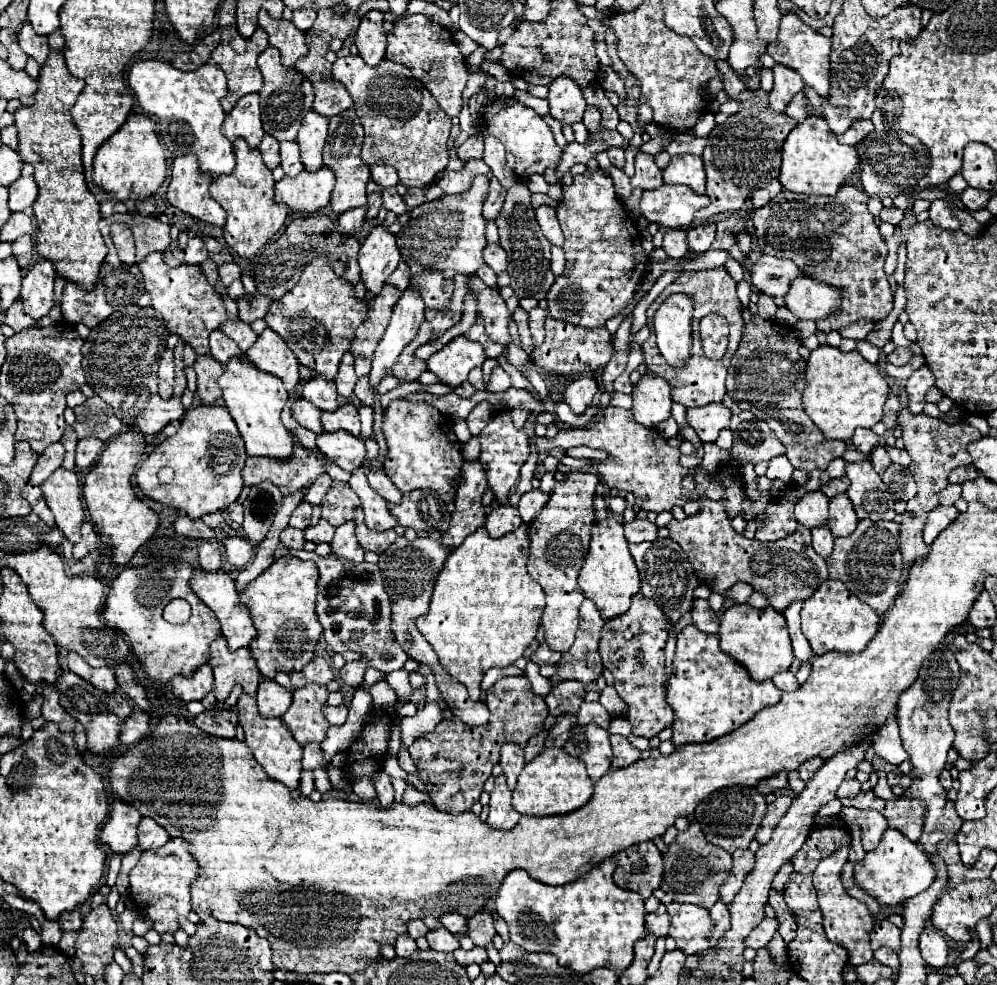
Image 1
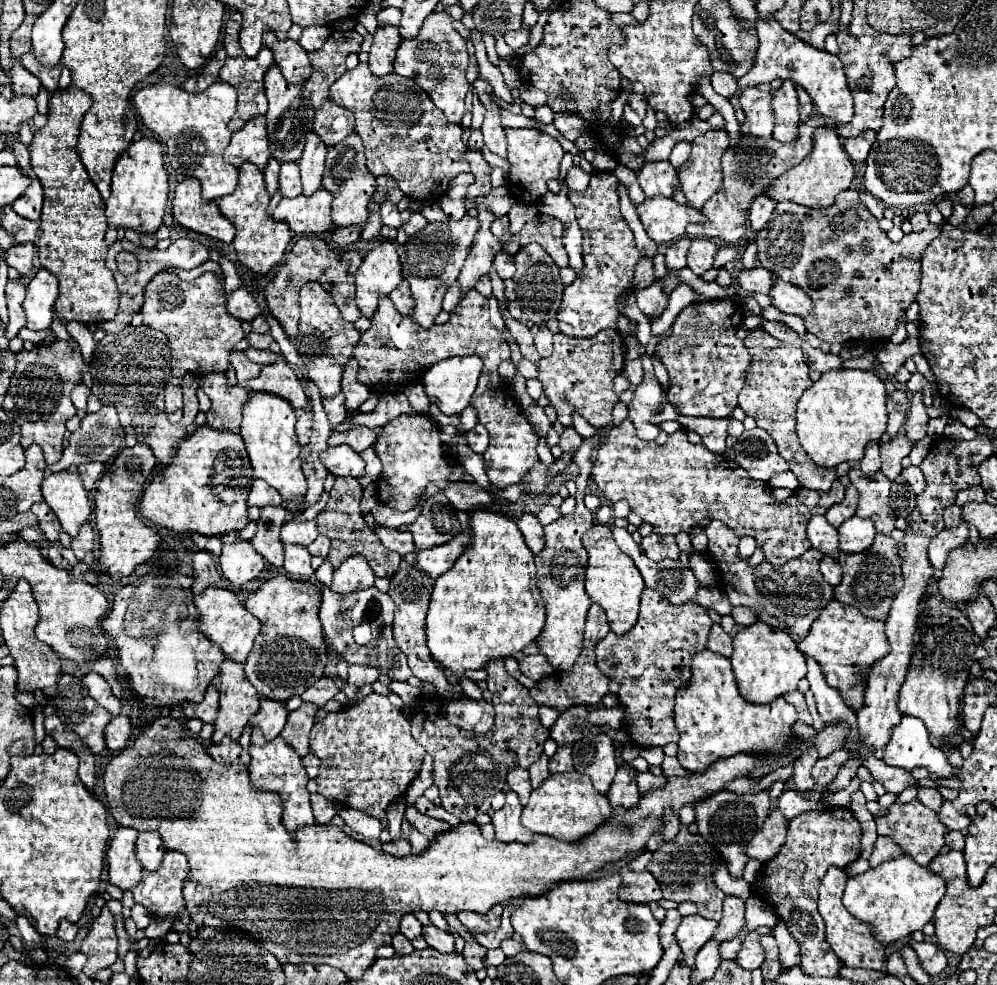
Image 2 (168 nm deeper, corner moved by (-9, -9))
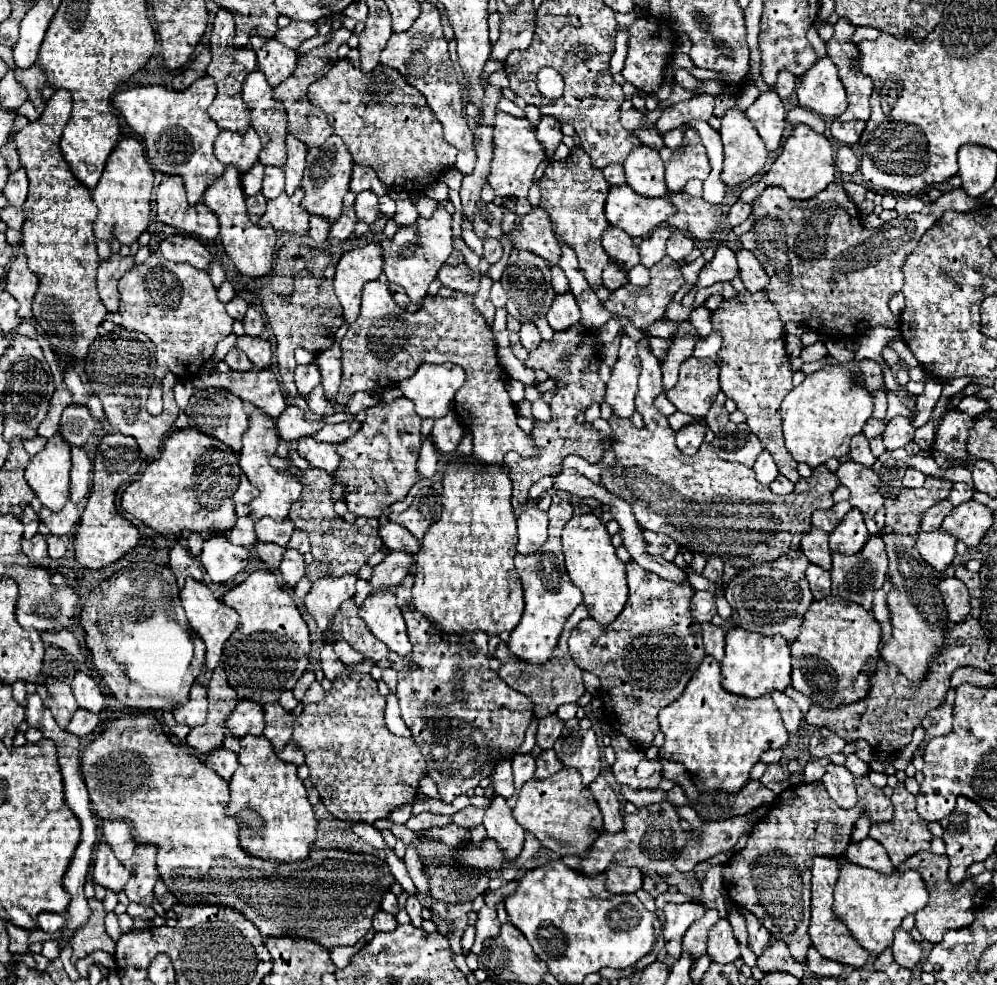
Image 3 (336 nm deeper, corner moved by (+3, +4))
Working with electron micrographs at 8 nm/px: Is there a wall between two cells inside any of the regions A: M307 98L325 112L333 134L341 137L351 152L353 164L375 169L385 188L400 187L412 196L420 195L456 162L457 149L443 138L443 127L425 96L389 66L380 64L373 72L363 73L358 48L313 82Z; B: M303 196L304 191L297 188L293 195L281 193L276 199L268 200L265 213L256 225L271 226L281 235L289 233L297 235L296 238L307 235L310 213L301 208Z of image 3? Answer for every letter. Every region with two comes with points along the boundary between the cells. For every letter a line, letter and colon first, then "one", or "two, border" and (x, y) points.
A: one
B: one

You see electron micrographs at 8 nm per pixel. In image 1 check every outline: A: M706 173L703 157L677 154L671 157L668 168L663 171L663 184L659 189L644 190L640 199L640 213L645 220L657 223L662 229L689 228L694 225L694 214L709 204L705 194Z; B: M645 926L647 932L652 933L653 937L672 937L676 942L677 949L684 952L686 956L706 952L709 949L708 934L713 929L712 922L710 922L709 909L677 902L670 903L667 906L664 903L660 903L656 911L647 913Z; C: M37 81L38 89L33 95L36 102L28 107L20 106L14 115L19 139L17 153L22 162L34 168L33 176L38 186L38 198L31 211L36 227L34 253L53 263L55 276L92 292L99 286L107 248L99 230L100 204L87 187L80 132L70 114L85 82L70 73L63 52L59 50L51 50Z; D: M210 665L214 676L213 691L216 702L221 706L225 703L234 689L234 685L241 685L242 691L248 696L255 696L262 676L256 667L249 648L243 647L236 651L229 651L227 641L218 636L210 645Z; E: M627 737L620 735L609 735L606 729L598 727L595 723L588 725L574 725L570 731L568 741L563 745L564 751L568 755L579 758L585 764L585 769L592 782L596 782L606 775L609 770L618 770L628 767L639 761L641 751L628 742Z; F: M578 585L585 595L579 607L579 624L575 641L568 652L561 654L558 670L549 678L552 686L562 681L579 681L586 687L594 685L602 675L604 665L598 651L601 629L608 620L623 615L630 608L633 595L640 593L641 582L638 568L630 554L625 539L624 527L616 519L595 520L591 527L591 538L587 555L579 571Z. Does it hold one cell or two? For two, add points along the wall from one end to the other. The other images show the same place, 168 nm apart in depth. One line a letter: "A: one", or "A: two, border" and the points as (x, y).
A: two, border (663, 184), (682, 185), (697, 194), (704, 194)
B: two, border (667, 906), (669, 921), (669, 935)
C: one
D: one
E: two, border (609, 735), (608, 739), (612, 751), (609, 763), (610, 769)
F: two, border (585, 598), (589, 598), (596, 605), (599, 615), (604, 622)

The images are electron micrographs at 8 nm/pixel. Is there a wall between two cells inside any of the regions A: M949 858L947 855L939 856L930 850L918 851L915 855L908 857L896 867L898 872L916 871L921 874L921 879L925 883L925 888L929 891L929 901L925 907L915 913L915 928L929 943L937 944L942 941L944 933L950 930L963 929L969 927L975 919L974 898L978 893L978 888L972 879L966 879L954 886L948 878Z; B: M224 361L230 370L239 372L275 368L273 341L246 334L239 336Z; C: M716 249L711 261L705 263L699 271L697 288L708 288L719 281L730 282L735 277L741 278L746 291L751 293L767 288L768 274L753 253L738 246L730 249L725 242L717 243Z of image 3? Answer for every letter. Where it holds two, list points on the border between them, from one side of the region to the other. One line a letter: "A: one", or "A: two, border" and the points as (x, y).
A: one
B: two, border (234, 347), (244, 352), (254, 368)
C: two, border (735, 249), (734, 254), (740, 277)

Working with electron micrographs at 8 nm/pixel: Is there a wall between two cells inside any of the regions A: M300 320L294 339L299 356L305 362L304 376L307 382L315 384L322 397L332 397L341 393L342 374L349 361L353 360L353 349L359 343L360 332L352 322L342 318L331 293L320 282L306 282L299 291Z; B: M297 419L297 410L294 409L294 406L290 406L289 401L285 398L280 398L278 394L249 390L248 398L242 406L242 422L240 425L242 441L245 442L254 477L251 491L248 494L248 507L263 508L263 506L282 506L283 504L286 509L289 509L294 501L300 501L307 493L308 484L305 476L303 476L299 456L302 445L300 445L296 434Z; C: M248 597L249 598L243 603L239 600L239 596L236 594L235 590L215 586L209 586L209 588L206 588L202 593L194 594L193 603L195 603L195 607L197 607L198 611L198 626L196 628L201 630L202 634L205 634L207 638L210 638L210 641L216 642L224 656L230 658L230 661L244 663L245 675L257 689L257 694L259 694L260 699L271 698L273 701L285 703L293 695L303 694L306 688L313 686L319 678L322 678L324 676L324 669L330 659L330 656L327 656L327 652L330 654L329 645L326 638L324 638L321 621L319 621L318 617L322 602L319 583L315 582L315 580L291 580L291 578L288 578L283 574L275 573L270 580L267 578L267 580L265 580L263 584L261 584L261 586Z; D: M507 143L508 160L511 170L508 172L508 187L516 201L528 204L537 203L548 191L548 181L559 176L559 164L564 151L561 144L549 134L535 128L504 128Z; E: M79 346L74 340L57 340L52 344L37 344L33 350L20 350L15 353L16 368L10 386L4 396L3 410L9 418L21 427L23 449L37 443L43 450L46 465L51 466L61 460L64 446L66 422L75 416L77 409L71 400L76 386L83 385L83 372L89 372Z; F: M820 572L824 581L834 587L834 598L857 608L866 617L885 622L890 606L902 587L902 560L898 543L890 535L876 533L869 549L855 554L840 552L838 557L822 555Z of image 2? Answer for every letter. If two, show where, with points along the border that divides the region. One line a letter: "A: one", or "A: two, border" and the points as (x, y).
A: one
B: two, border (254, 477), (260, 477), (272, 486), (280, 494), (283, 503)
C: two, border (244, 603), (244, 607), (260, 624), (260, 630), (254, 637), (252, 648), (244, 663)
D: one
E: one
F: two, border (838, 557), (841, 577), (840, 582), (833, 586)

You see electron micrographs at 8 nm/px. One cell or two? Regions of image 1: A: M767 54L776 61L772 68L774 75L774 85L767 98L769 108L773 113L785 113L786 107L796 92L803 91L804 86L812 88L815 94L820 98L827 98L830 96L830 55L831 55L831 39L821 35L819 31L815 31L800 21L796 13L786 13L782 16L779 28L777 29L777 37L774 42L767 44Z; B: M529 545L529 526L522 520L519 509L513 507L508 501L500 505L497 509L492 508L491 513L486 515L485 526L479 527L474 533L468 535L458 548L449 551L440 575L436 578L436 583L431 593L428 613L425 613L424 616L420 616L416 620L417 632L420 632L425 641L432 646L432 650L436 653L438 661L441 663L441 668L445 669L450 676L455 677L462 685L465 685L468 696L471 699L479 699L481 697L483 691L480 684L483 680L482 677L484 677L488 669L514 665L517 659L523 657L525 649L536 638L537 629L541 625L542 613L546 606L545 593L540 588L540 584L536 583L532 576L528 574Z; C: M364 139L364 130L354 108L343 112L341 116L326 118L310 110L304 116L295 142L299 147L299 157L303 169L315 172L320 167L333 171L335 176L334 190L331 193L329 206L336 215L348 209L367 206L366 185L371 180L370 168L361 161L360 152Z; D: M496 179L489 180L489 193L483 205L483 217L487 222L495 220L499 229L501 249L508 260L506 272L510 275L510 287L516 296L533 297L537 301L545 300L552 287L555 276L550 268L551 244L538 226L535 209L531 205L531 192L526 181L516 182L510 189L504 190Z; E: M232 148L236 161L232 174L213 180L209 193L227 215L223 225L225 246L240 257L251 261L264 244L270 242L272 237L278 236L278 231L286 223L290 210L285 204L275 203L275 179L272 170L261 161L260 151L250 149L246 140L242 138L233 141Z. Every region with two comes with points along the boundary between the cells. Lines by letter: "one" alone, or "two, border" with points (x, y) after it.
A: two, border (776, 64), (784, 64), (792, 68), (805, 85)
B: two, border (524, 524), (513, 531), (506, 532), (497, 537), (491, 536), (484, 528), (485, 526)
C: two, border (329, 118), (321, 153), (323, 165)
D: two, border (506, 190), (502, 208), (496, 219)
E: one

